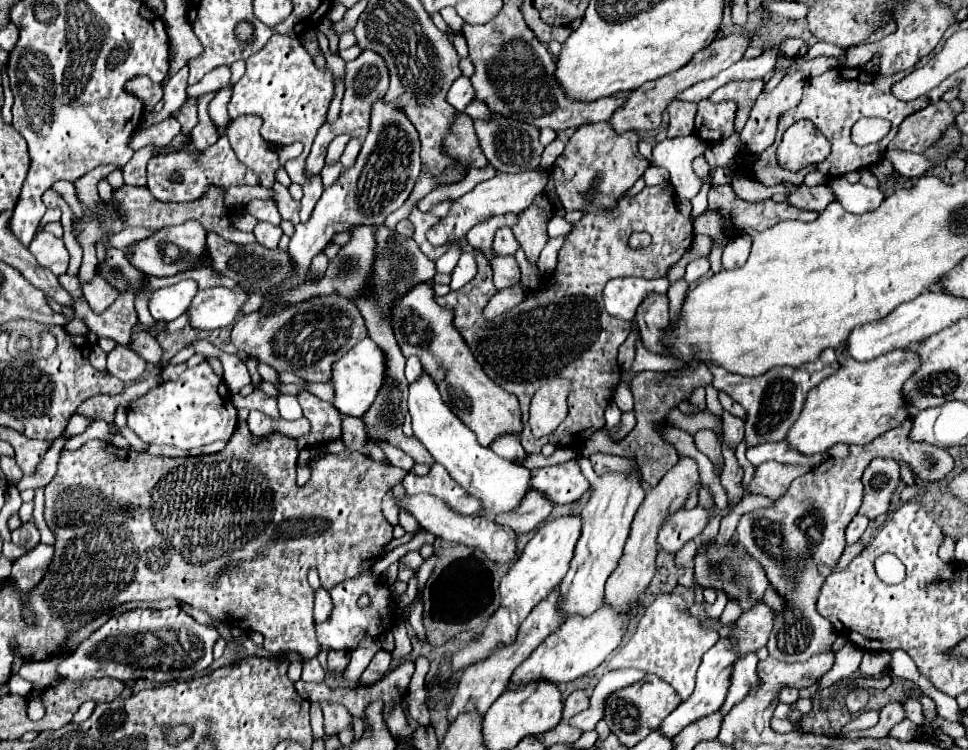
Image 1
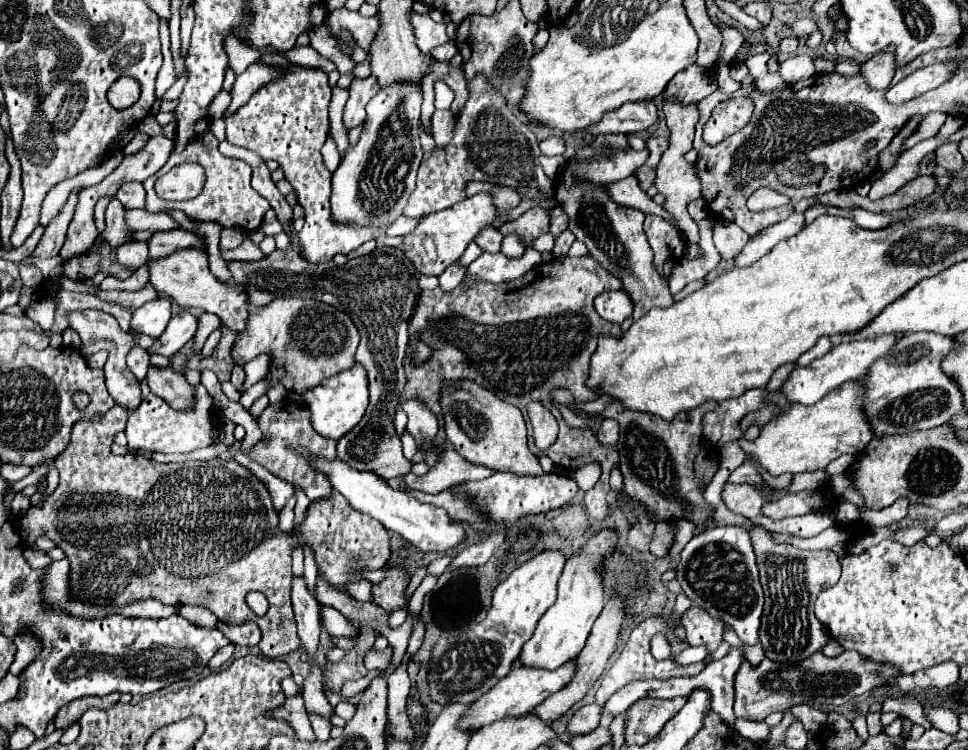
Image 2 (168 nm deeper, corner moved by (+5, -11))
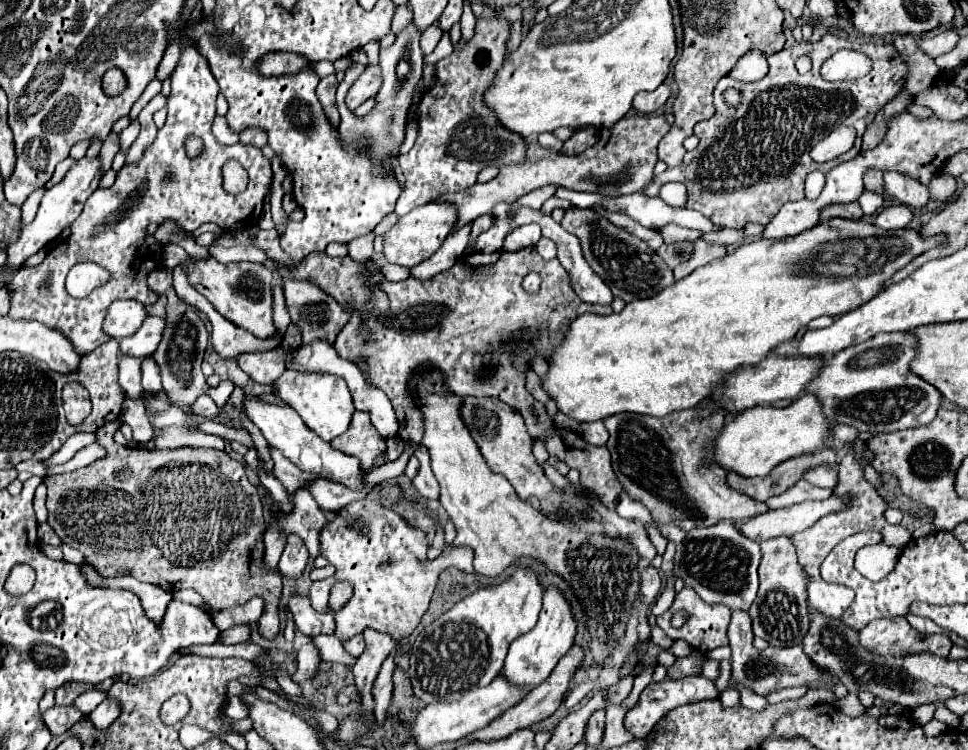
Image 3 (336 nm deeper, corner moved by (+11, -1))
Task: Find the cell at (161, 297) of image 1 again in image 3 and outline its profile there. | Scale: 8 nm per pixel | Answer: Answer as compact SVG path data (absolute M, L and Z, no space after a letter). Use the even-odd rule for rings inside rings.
M115 299L107 309L103 331L113 339L121 339L125 335L133 335L133 331L141 327L145 317L147 311L145 307L141 307L141 303L129 299Z

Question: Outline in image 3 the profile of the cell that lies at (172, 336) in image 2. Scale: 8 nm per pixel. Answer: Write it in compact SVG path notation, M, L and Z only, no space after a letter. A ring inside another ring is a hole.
M147 317L133 335L123 337L119 341L119 353L129 355L129 357L139 357L139 359L149 357L157 349L163 329L165 329L165 319Z

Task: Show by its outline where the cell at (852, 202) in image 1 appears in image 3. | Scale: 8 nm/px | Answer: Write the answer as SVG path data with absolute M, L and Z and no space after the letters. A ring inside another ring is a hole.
M893 203L875 215L875 225L881 229L905 229L911 221L913 211L901 203Z

